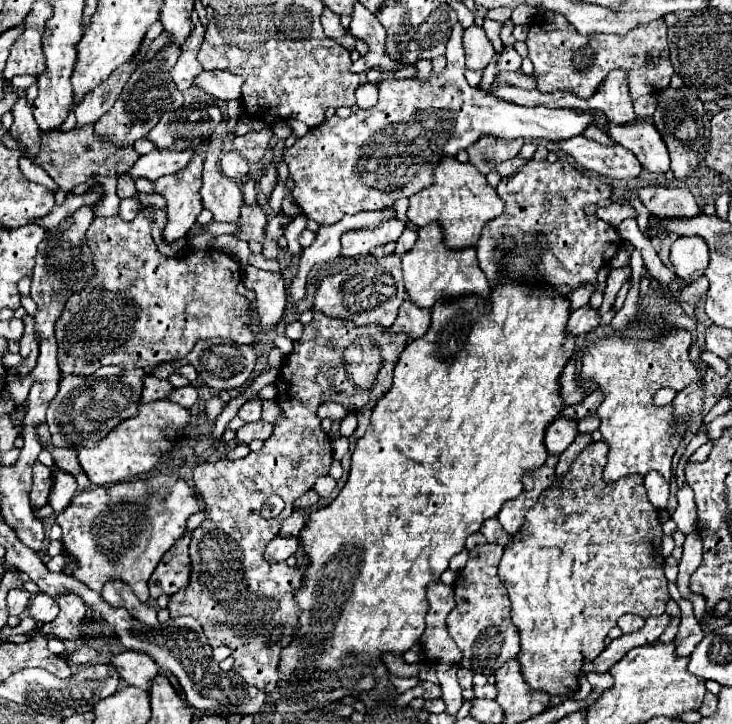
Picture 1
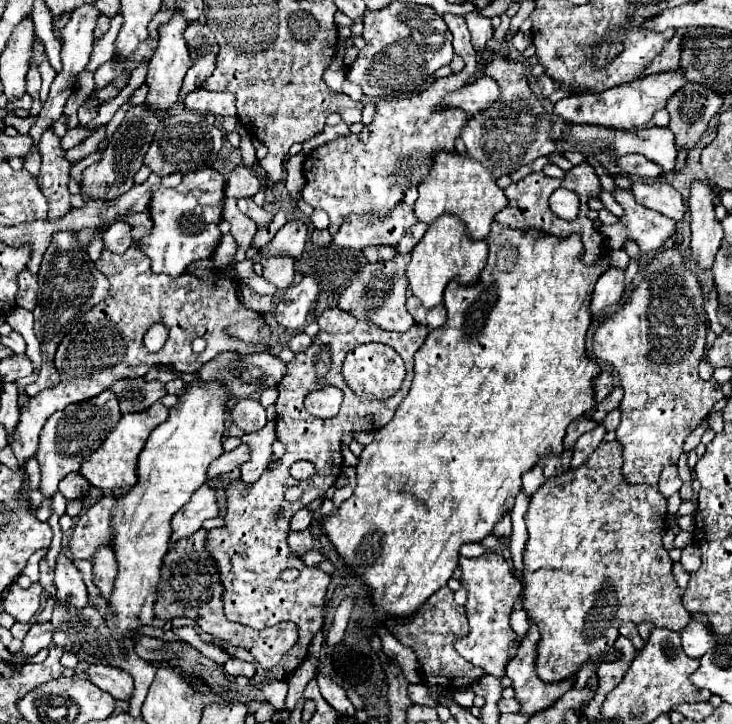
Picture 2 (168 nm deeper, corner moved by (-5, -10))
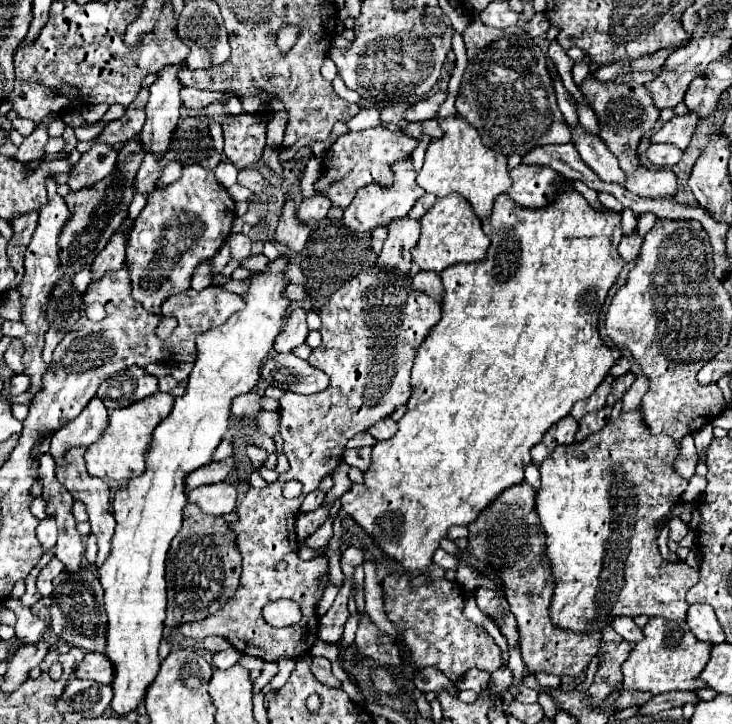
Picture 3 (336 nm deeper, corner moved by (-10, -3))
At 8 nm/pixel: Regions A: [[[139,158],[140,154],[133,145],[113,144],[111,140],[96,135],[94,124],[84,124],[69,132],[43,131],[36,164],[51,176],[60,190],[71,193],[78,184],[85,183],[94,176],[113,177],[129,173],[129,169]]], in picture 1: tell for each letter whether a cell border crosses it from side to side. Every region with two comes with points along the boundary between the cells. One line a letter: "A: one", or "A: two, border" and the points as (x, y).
A: one

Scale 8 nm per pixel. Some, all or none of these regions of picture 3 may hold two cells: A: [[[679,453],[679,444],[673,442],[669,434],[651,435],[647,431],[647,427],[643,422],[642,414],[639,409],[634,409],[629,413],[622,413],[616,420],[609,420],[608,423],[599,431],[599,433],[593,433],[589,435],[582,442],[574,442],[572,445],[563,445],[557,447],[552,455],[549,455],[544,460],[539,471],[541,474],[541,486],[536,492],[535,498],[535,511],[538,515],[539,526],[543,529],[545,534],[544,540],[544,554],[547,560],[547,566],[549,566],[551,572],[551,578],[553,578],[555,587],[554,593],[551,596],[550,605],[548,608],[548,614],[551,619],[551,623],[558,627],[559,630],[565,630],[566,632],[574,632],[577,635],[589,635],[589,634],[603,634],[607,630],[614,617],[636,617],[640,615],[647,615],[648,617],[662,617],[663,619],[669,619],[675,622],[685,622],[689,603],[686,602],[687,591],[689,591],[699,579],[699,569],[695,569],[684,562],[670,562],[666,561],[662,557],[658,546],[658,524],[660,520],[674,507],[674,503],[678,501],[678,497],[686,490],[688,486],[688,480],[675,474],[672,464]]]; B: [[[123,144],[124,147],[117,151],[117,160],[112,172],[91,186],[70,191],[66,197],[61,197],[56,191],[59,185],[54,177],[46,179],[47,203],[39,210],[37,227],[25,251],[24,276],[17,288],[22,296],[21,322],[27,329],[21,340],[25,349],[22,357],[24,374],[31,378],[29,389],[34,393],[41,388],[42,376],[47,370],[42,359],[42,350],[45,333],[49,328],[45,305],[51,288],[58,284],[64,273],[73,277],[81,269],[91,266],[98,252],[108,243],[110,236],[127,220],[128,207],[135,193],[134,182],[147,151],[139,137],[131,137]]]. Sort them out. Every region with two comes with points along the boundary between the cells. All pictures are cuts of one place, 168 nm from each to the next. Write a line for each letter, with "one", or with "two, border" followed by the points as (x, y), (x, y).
A: one
B: two, border (64, 197), (70, 216), (61, 228), (56, 244), (59, 263), (64, 272)

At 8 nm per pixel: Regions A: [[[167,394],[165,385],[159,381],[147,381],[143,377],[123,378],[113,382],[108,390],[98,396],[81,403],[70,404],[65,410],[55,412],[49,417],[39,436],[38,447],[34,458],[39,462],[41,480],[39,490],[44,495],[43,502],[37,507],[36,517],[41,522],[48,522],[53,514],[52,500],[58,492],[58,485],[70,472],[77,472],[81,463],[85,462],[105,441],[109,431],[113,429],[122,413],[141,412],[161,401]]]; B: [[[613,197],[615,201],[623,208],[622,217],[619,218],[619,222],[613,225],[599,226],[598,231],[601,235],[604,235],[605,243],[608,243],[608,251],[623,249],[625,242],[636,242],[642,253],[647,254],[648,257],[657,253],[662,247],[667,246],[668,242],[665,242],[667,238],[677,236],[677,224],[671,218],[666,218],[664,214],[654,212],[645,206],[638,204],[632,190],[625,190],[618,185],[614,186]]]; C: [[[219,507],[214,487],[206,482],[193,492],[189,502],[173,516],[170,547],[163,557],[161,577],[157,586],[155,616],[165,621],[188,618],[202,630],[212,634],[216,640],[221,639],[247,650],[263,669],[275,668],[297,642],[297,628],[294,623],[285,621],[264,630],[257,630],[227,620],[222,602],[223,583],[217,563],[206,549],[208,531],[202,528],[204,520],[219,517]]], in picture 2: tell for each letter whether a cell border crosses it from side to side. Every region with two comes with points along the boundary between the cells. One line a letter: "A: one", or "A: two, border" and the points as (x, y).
A: two, border (111, 389), (111, 393), (117, 401), (118, 409), (122, 412)
B: one
C: two, border (201, 528), (188, 536), (180, 537), (170, 543)

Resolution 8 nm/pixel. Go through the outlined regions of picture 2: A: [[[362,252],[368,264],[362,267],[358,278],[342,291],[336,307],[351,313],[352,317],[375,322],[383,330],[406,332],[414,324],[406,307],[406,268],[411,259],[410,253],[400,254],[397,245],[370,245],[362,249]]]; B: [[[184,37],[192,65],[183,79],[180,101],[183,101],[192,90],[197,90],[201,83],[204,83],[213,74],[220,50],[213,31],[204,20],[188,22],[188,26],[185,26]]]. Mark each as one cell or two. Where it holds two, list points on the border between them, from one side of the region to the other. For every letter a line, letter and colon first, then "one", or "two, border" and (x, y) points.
A: two, border (394, 247), (394, 255), (390, 259), (380, 259), (368, 263)
B: one

